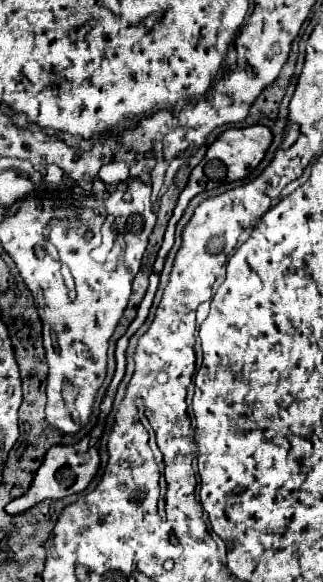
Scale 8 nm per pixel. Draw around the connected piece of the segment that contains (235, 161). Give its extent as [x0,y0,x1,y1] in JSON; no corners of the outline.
[206,125,272,181]

